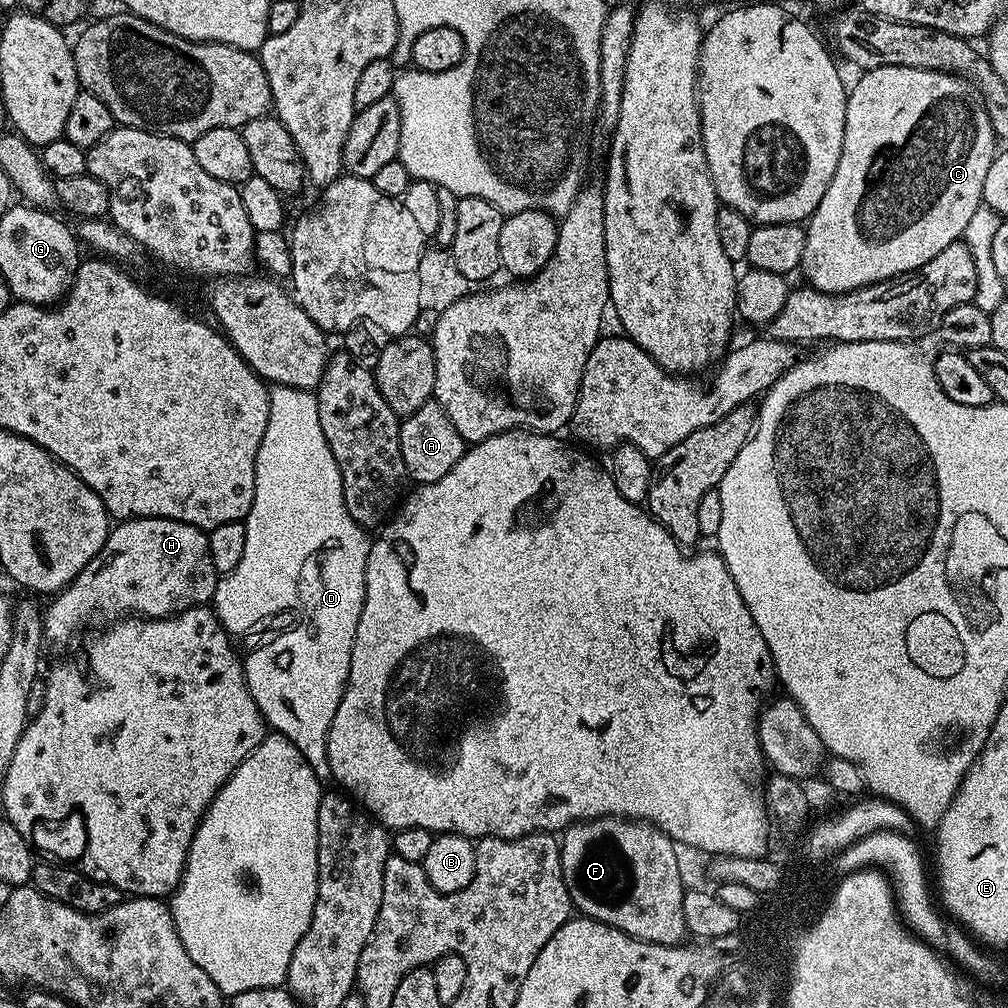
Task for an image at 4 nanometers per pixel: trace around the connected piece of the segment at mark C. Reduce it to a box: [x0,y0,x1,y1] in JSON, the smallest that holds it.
[799,66,998,292]

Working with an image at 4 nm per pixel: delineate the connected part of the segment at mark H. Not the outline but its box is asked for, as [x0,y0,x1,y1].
[43,516,218,645]

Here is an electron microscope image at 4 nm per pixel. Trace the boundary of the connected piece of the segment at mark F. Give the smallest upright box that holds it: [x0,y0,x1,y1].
[560,816,689,944]

